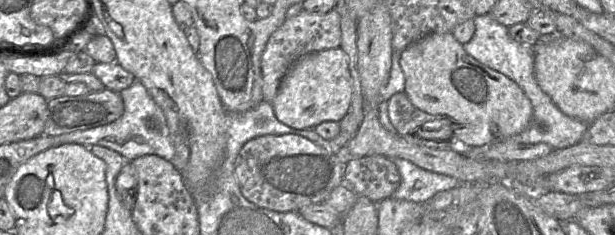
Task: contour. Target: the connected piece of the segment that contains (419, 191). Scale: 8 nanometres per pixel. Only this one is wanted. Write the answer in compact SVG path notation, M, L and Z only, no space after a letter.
M405 159L391 160L401 177L400 185L391 198L424 203L437 193L453 189L460 183L456 178L427 171Z

